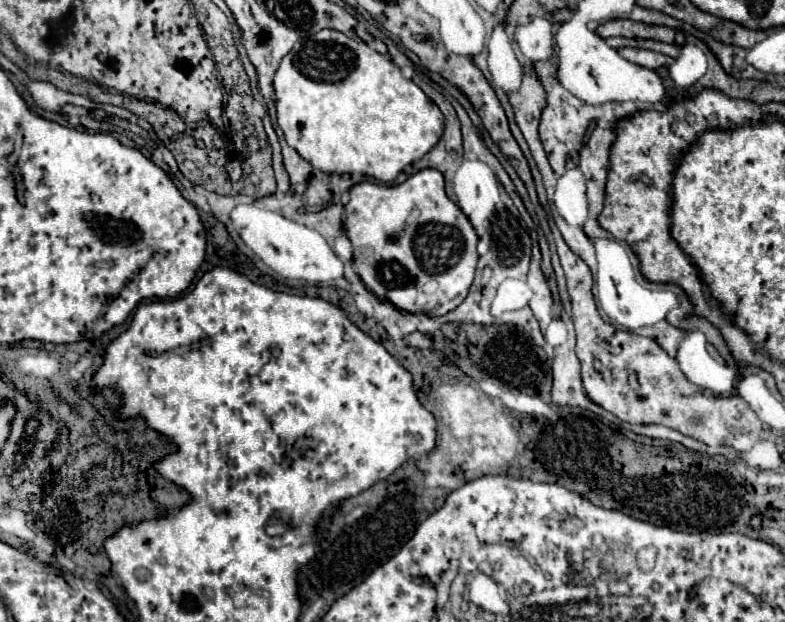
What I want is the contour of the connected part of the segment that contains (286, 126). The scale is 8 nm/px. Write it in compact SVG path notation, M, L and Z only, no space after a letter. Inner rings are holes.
M322 29L294 45L276 71L274 91L278 125L284 131L286 143L324 173L362 173L390 183L406 165L424 157L440 141L440 133L444 133L444 115L438 105L418 85L404 79L390 57L334 29Z

